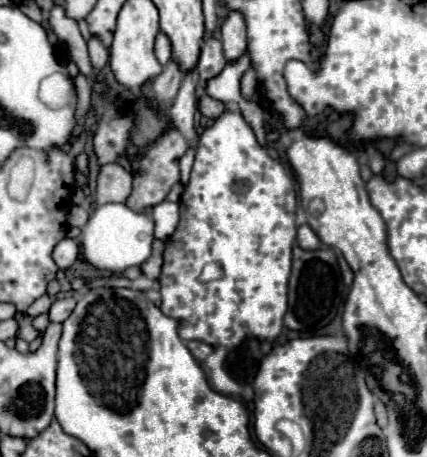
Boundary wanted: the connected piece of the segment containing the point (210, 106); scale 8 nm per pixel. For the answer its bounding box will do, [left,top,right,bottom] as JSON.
[200,95,226,119]

